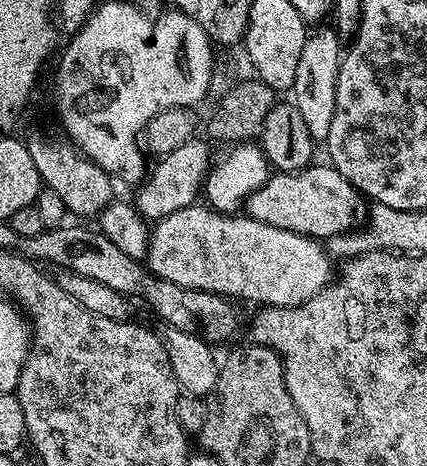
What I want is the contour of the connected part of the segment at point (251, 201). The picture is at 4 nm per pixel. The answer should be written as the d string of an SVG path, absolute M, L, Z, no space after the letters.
M313 164L294 174L273 173L264 181L262 188L246 199L246 214L262 224L274 224L274 228L286 228L307 238L327 240L361 225L366 214L366 199L331 164Z

